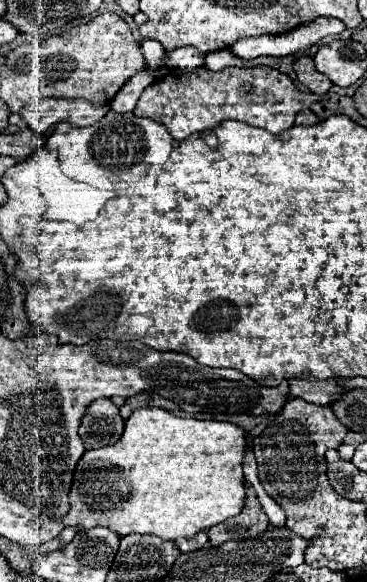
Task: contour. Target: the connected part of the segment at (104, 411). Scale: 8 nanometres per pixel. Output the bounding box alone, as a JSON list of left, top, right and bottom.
[79,399,125,449]

